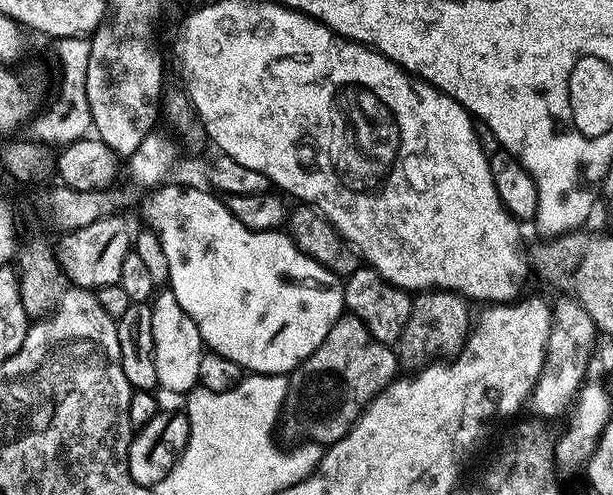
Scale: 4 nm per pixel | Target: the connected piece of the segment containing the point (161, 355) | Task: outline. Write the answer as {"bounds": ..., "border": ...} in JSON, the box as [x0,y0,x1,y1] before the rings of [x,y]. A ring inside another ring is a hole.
{"bounds":[150,289,205,393],"border":[[[169,289],[160,290],[154,296],[150,309],[158,386],[167,391],[183,391],[182,393],[196,390],[205,344],[193,317],[189,317],[189,313],[181,309],[177,297]]]}

